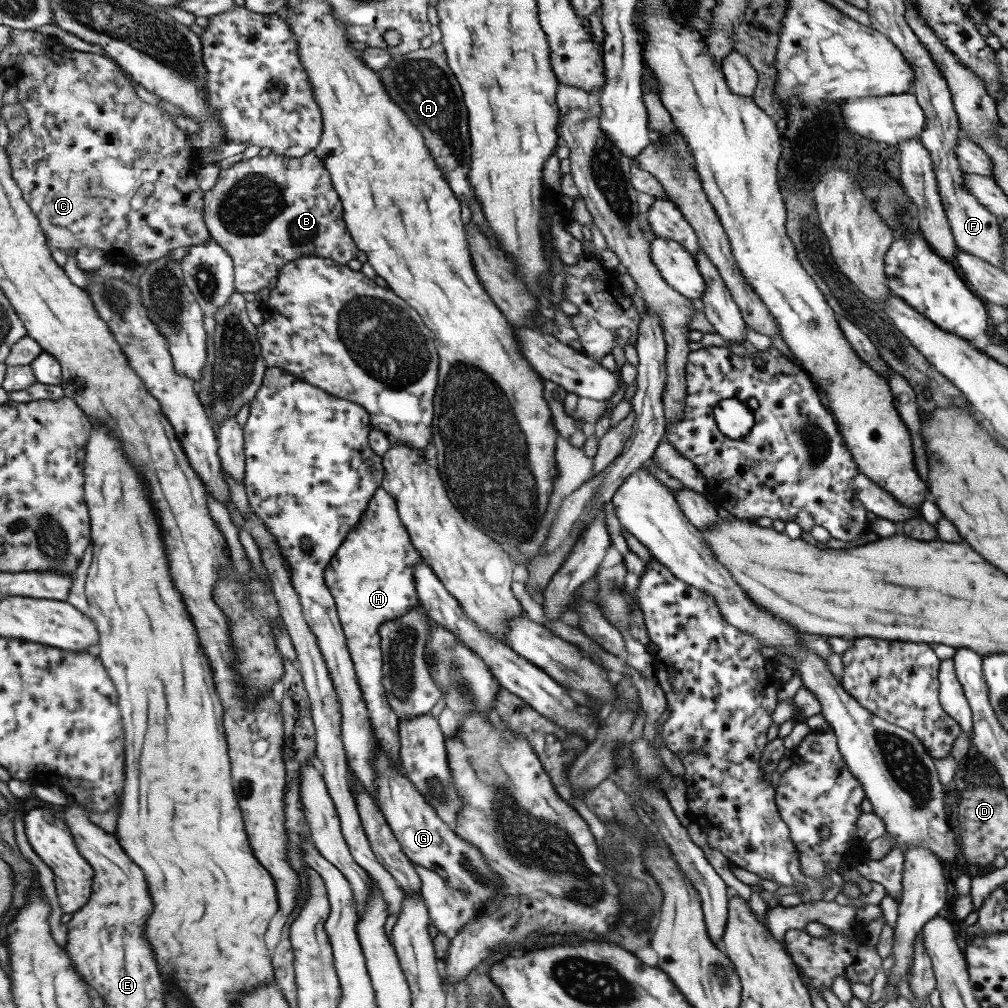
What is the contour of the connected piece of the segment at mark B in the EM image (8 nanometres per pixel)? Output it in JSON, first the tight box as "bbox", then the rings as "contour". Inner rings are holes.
{"bbox":[202,151,358,295],"contour":[[[309,151],[307,154],[297,158],[281,157],[270,152],[265,157],[259,157],[257,155],[256,157],[249,159],[241,159],[229,166],[229,168],[220,169],[215,184],[203,193],[202,201],[202,215],[204,225],[208,230],[208,236],[210,236],[210,238],[212,238],[221,248],[223,248],[223,250],[225,250],[225,252],[229,254],[231,263],[233,263],[234,292],[237,292],[239,295],[245,293],[253,294],[261,288],[267,288],[269,290],[275,288],[279,270],[285,264],[301,257],[330,258],[331,261],[339,265],[346,265],[349,260],[353,260],[357,256],[358,248],[352,241],[350,234],[347,232],[345,223],[343,222],[343,210],[337,193],[334,191],[333,185],[331,184],[329,173],[323,166],[321,159],[318,159],[317,156],[314,155],[314,151]]]}

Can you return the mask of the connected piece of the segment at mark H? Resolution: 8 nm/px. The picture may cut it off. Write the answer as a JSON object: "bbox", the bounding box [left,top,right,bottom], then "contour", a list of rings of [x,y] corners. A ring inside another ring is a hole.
{"bbox":[323,487,421,763],"contour":[[[379,487],[323,571],[323,580],[334,600],[361,698],[366,704],[370,727],[375,733],[379,749],[393,763],[400,762],[398,718],[387,704],[381,686],[382,660],[377,627],[387,620],[403,616],[417,606],[413,569],[421,561],[399,520],[393,497]]]}

